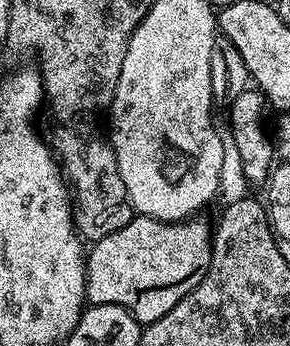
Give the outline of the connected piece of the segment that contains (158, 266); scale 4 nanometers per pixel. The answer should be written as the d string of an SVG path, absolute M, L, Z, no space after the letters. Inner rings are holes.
M133 216L118 231L106 235L87 250L86 301L93 305L117 305L132 313L141 326L154 323L174 307L198 283L202 283L208 265L212 262L214 233L201 219L186 221L159 221L153 217Z

